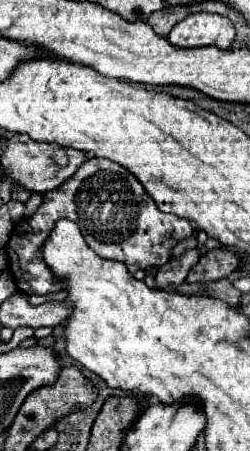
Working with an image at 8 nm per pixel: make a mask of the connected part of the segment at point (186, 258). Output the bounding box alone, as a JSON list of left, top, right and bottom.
[154,248,200,290]

